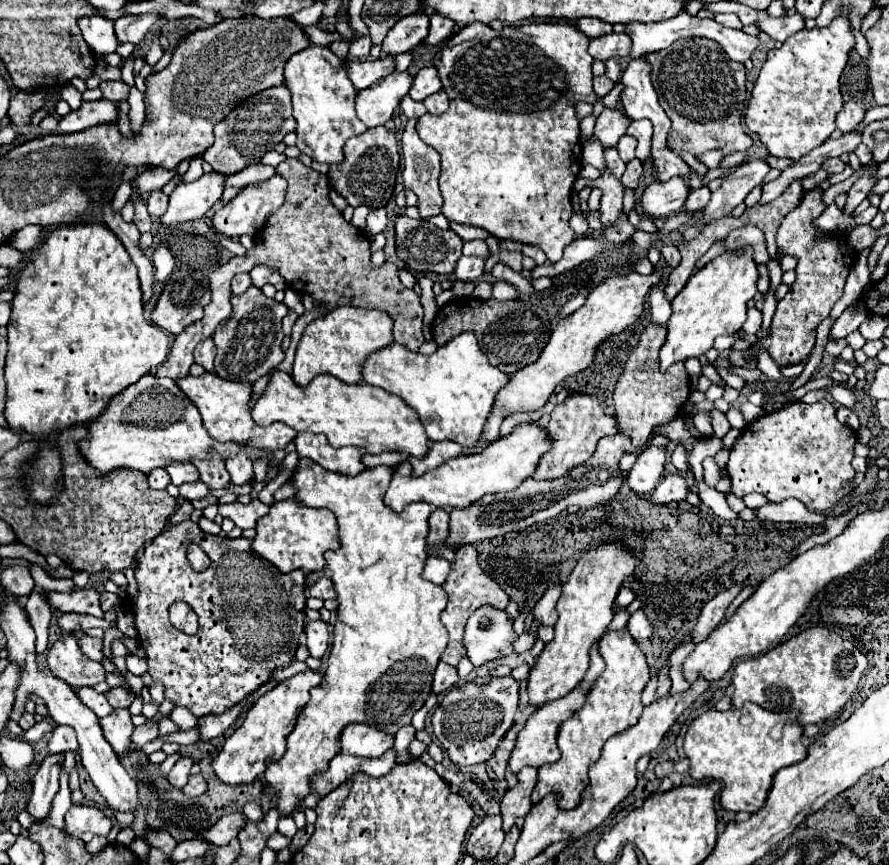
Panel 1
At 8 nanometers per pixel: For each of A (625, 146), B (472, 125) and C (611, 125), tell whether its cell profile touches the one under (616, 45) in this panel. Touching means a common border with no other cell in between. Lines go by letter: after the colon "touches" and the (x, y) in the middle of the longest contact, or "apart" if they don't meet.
A: apart
B: touches (588, 51)
C: apart

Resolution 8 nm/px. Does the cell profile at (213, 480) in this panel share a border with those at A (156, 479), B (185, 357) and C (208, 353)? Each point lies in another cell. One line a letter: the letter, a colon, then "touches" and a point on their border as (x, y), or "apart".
A: apart
B: apart
C: apart

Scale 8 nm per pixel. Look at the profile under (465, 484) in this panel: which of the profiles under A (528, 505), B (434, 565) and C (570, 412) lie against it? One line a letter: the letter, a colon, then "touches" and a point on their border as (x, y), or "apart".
A: touches (490, 493)
B: apart
C: touches (545, 453)

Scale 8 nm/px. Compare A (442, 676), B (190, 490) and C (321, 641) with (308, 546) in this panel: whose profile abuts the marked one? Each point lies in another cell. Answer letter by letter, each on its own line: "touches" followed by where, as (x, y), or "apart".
A: apart
B: apart
C: apart

